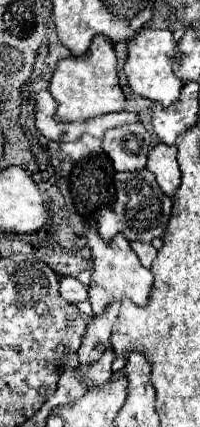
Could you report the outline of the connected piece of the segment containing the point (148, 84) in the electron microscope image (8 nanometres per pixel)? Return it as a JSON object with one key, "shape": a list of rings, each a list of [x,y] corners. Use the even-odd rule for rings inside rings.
{"shape":[[[141,29],[129,43],[127,43],[127,61],[123,65],[123,71],[127,75],[129,87],[133,93],[149,99],[159,101],[165,107],[175,103],[181,93],[181,79],[173,73],[173,57],[175,57],[177,43],[171,37],[171,31],[167,29]]]}

